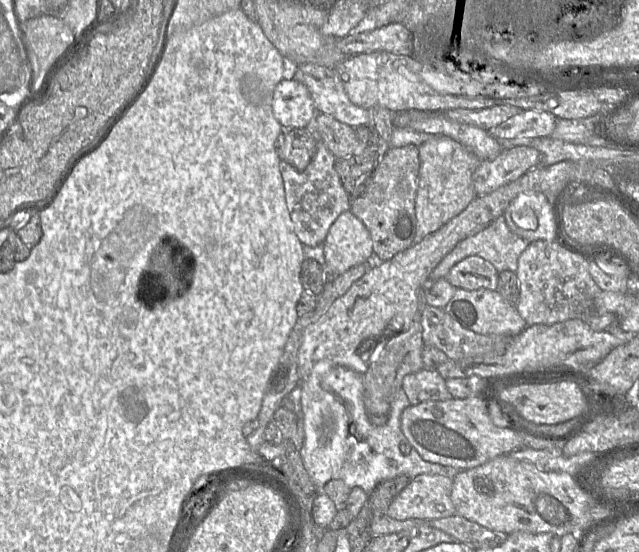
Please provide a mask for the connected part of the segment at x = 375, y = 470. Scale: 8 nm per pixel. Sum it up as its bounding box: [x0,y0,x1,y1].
[299,360,458,494]

